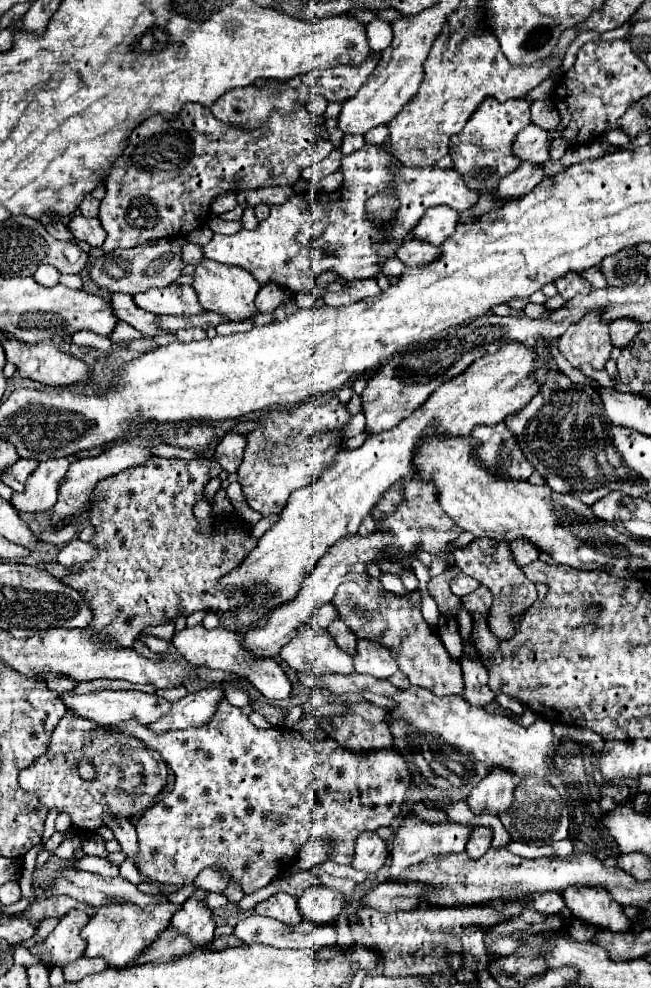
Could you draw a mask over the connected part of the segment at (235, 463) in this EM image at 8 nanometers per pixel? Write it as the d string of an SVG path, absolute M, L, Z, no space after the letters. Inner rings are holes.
M228 432L228 434L220 440L220 444L216 446L214 460L222 466L222 470L226 470L228 474L232 474L232 472L238 470L238 466L240 466L240 462L242 462L246 444L248 444L246 434Z

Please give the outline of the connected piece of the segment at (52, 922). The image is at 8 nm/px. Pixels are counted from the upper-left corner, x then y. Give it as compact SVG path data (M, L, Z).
M54 918L48 919L47 921L42 921L39 926L36 927L36 934L34 934L34 936L30 940L26 940L20 943L20 945L26 948L31 948L40 940L44 940L48 936L48 934L52 932L52 930L56 927L58 922L59 920Z

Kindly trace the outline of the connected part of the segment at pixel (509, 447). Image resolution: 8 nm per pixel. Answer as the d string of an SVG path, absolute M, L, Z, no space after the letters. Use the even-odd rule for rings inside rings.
M504 422L494 426L476 426L470 436L480 444L476 452L478 460L482 460L490 472L502 472L516 480L528 478L534 472L534 466L526 460Z

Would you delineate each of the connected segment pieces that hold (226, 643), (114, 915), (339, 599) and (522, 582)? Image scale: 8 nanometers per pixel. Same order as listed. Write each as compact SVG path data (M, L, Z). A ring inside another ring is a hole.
M202 624L198 626L186 626L180 632L174 632L176 638L172 638L172 644L176 646L178 654L186 660L190 660L192 666L208 666L208 668L220 668L228 672L236 672L238 676L250 680L250 684L268 700L284 700L292 694L292 686L282 672L282 668L272 660L264 656L254 656L242 646L242 640L236 632L226 630L224 626L206 630ZM176 640L176 642L174 642Z
M172 902L162 904L150 904L146 908L138 906L120 906L120 904L104 904L96 908L94 916L82 930L82 938L88 942L84 956L88 958L106 958L112 968L126 968L130 966L140 952L144 952L152 940L170 924L170 918L174 912L178 912L182 906Z
M370 578L368 586L344 582L338 586L338 592L334 594L332 606L336 608L338 618L356 634L356 638L374 640L394 650L398 668L408 676L410 684L422 686L436 696L462 694L460 662L450 658L436 630L422 618L420 608L408 602L408 592L400 596L392 592L382 592L378 578Z
M476 538L474 542L470 542L464 548L458 548L452 552L454 558L454 566L458 566L464 574L476 578L480 584L486 584L492 594L494 594L494 604L488 612L488 630L498 638L498 640L510 640L524 614L528 612L528 608L534 604L534 600L538 598L536 594L536 586L534 582L530 582L522 570L516 566L514 556L510 552L510 546L506 544L506 540L490 540L490 538Z

